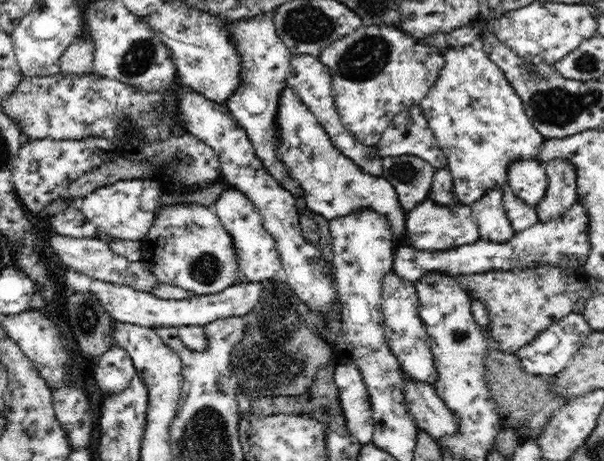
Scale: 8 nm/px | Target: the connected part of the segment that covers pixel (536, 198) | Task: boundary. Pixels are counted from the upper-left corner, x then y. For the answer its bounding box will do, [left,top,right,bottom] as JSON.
[509,161,549,208]

